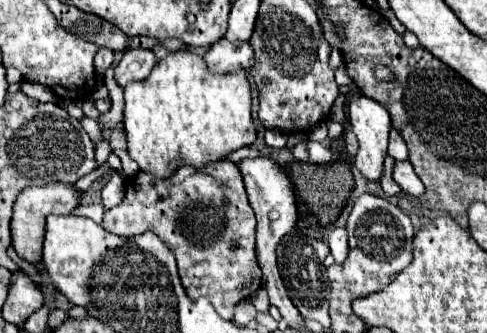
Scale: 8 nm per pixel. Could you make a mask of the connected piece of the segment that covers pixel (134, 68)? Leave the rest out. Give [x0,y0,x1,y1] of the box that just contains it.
[114,50,156,88]

